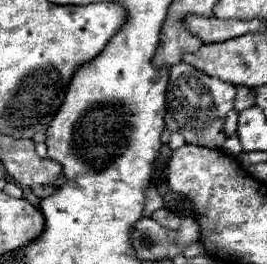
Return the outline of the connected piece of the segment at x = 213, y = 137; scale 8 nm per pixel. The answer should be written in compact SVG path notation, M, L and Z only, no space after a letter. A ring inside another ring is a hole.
M178 63L170 69L170 81L166 91L166 129L184 135L186 143L220 149L226 141L224 117L234 107L236 87L210 77L188 63Z

